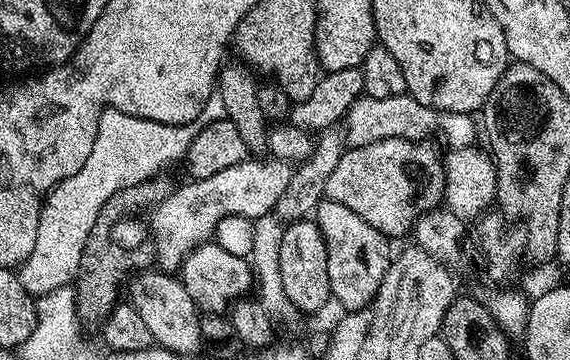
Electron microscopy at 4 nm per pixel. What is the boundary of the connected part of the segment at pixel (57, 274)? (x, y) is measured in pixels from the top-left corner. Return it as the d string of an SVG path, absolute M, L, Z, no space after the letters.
M104 111L85 165L81 165L73 177L62 179L43 201L37 225L37 245L33 245L33 253L29 253L17 271L21 285L25 285L28 293L38 297L68 286L78 276L81 253L85 253L101 205L121 189L150 181L164 170L166 163L182 160L195 139L196 130L195 123L178 127L120 111Z

